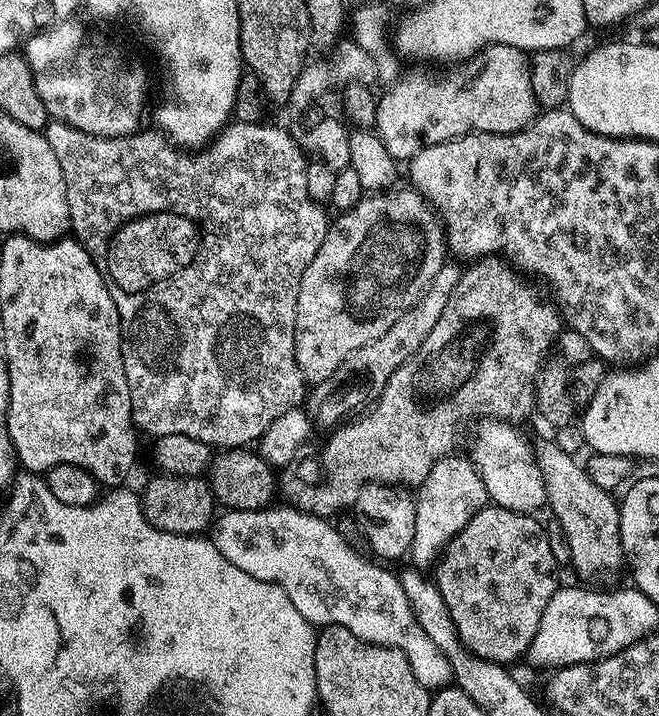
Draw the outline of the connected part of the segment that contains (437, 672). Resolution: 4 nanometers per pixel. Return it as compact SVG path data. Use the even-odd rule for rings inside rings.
M286 504L281 505L278 508L269 506L260 510L223 511L213 525L212 543L232 565L246 571L246 574L250 574L251 577L258 578L259 581L270 581L285 590L294 608L306 618L309 624L318 628L338 624L369 644L396 648L410 662L411 669L414 670L414 678L422 683L425 689L434 692L447 687L454 678L449 659L427 637L422 626L419 626L413 617L399 577L394 572L391 573L382 568L383 565L379 563L376 565L372 563L375 561L354 553L342 538L339 529L325 517L299 511Z

